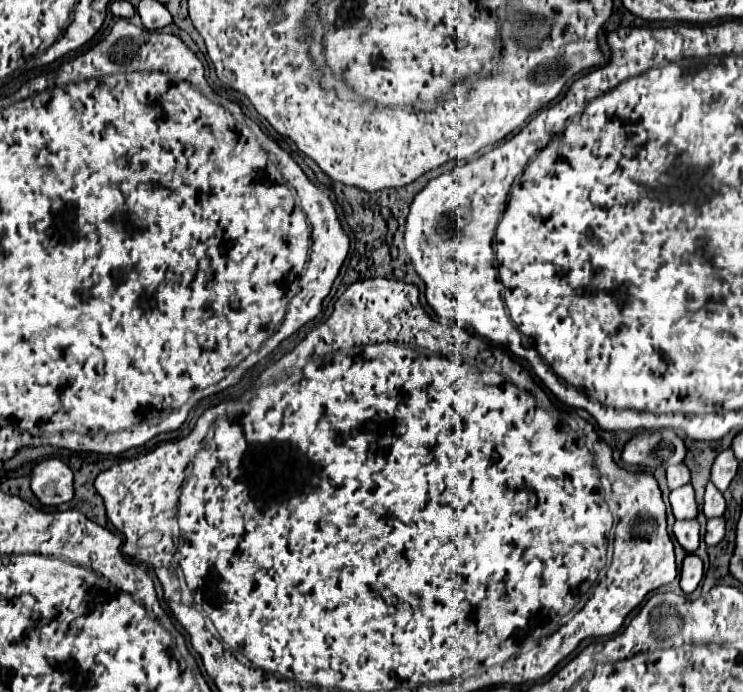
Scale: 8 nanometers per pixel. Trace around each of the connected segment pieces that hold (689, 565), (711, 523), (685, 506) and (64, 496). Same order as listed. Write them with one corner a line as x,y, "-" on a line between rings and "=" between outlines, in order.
687,555
681,569
681,589
683,593
693,593
703,577
703,561
697,555
=
717,517
717,519
709,519
707,521
707,535
705,535
705,543
707,547
719,545
725,537
725,519
=
683,485
679,489
673,489
669,495
671,509
675,519
695,519
697,517
697,503
695,503
695,491
691,485
=
45,459
33,467
31,489
43,505
61,505
73,499
73,471
61,459

